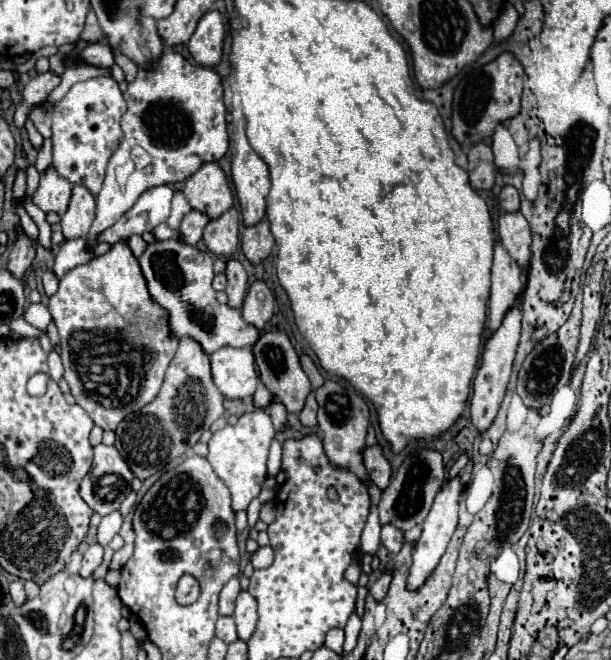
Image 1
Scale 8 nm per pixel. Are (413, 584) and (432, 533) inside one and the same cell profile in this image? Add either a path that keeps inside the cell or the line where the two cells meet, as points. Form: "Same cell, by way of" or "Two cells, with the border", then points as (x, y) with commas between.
Same cell, by way of (428, 559)

